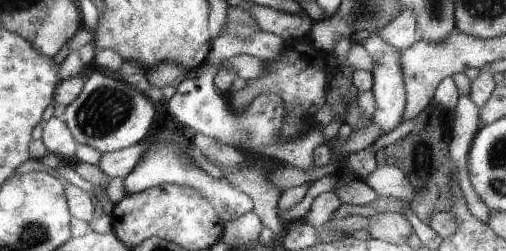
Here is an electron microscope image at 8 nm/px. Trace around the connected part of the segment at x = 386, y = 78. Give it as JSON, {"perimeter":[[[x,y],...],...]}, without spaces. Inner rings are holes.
{"perimeter":[[[371,34],[364,39],[362,45],[374,58],[374,61],[378,63],[373,69],[375,84],[372,91],[376,97],[376,109],[372,121],[383,127],[384,137],[386,133],[398,127],[398,123],[402,121],[404,109],[406,109],[406,85],[404,85],[404,70],[401,60],[403,53],[390,43],[386,43],[380,35],[375,34]]]}

